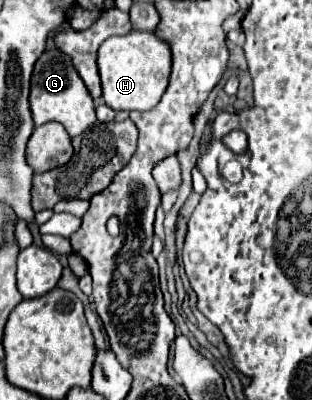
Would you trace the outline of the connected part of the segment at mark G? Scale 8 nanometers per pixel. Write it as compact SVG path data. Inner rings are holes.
M49 49L37 59L33 75L31 75L29 107L31 107L31 117L33 117L35 125L57 121L65 127L65 131L71 137L81 135L89 125L95 123L93 99L87 91L85 83L81 81L79 73L71 65L71 59L59 49Z

